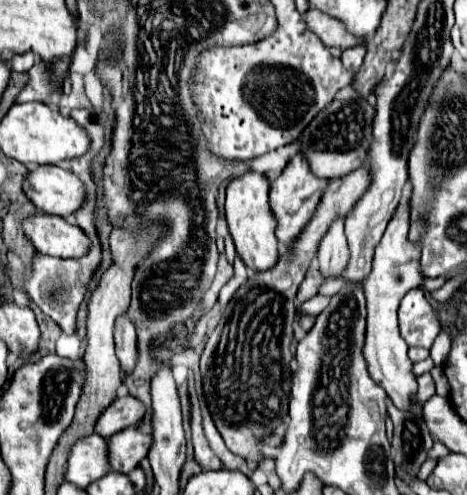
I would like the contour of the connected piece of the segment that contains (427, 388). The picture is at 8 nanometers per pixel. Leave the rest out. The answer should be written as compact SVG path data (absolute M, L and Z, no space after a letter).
M429 372L421 374L421 376L417 378L417 382L419 382L417 400L419 400L419 402L425 402L425 400L429 400L429 398L435 394L435 382L433 382L431 374L429 374Z

